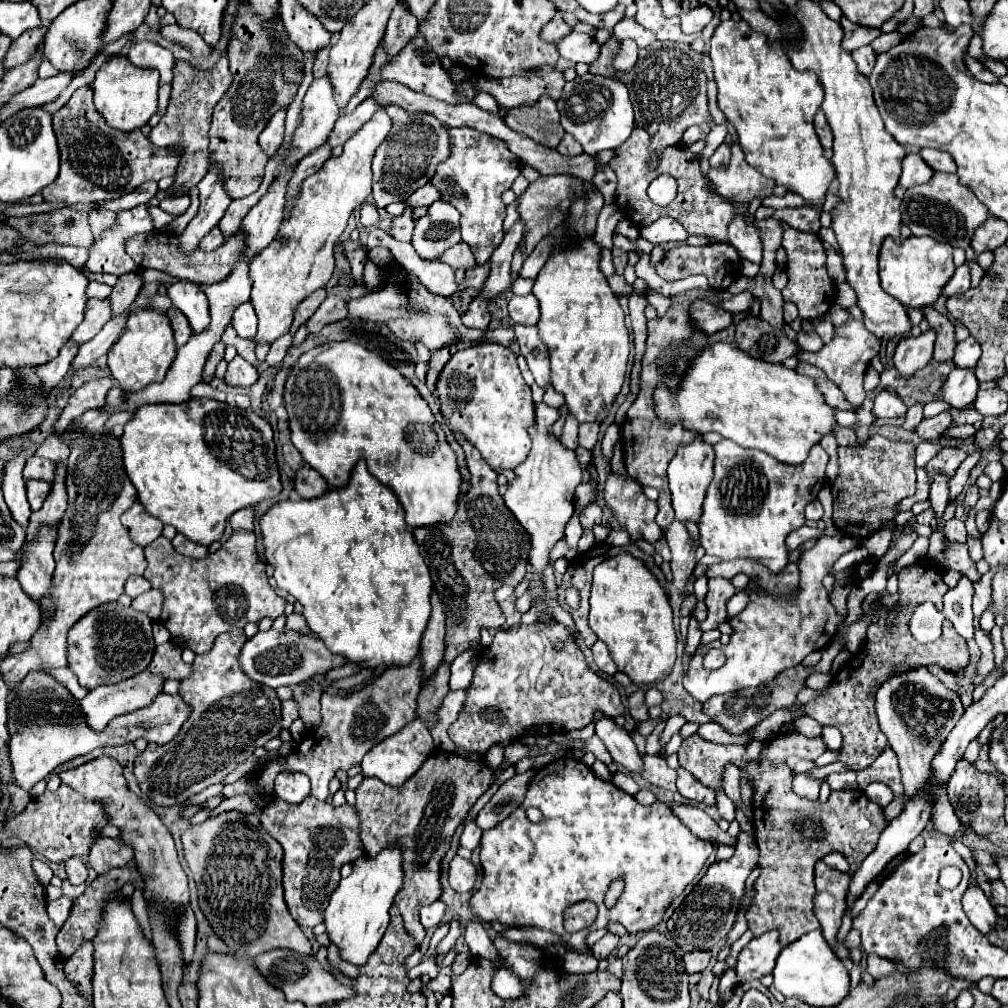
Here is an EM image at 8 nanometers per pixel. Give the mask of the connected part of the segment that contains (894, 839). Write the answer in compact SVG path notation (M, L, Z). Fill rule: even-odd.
M918 795L918 799L910 799L910 801L906 801L904 811L900 813L900 817L896 817L894 821L888 823L888 827L882 831L882 835L880 835L880 839L878 839L876 849L874 849L874 851L862 861L862 865L854 871L854 875L852 875L852 883L848 885L848 909L850 909L850 907L854 905L854 901L864 893L864 889L868 887L868 883L872 883L872 881L884 871L884 867L886 867L896 855L904 853L904 851L908 849L910 841L916 839L916 837L922 833L922 829L928 825L930 811L932 811L932 801L930 801L928 797L924 797L924 795Z

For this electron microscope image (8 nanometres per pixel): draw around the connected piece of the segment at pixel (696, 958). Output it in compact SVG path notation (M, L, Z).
M692 951L692 953L684 953L684 969L686 973L702 973L708 967L710 961L710 953L708 951Z

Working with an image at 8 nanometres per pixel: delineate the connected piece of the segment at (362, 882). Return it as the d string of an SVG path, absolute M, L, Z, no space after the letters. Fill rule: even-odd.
M388 847L380 851L376 859L360 857L352 863L352 875L340 879L338 889L330 895L330 903L324 909L324 925L330 943L340 951L340 957L356 967L362 967L368 961L368 955L376 951L386 927L388 927L388 909L394 903L396 893L402 887L402 855L398 847Z

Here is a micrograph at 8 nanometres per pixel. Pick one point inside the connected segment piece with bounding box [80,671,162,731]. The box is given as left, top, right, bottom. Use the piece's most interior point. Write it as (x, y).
(101, 705)

